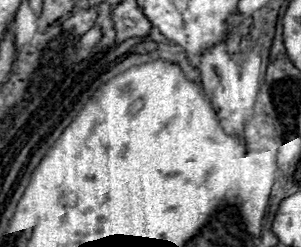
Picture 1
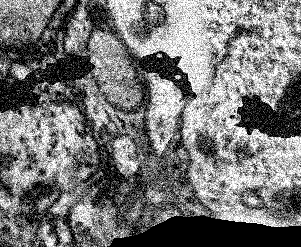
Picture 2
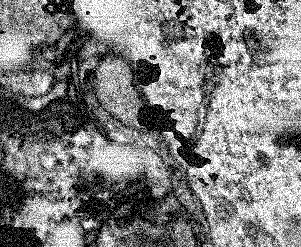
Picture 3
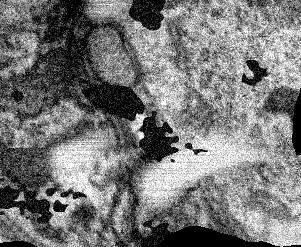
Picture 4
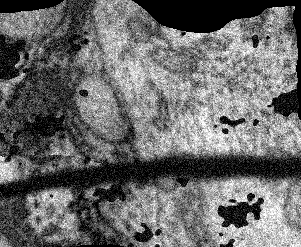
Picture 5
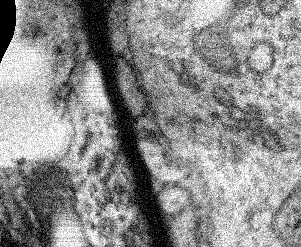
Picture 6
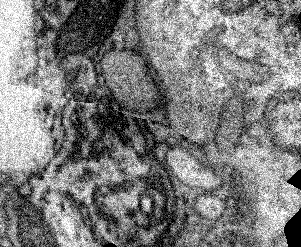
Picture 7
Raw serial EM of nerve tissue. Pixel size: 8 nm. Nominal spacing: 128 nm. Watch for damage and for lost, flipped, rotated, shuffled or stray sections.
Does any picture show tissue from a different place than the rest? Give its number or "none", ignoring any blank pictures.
1

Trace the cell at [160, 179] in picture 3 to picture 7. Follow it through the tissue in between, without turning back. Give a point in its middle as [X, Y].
[195, 176]

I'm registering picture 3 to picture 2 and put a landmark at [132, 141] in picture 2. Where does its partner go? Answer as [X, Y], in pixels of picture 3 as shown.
[149, 153]

